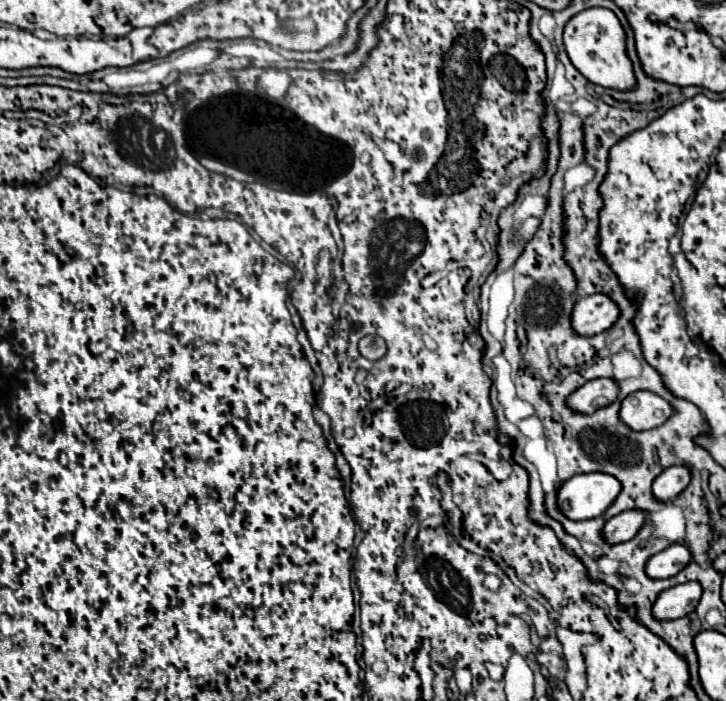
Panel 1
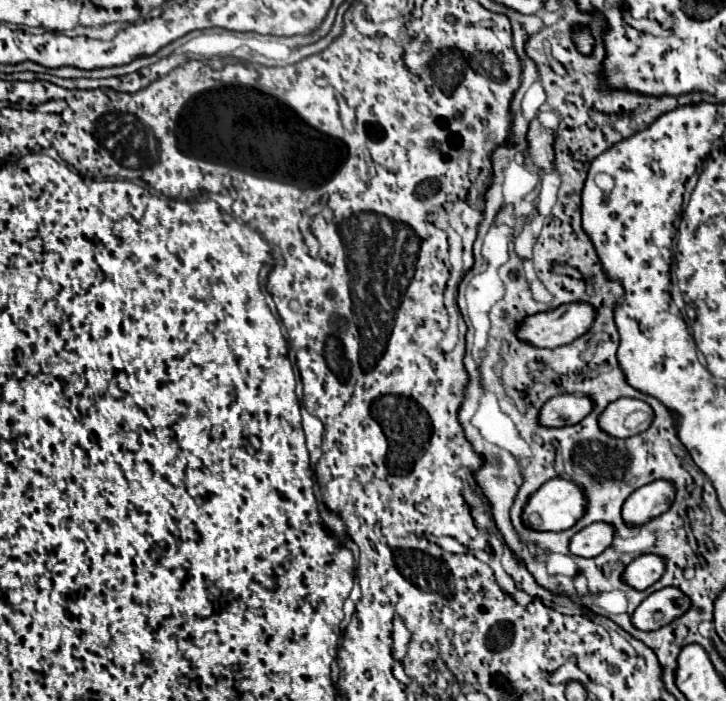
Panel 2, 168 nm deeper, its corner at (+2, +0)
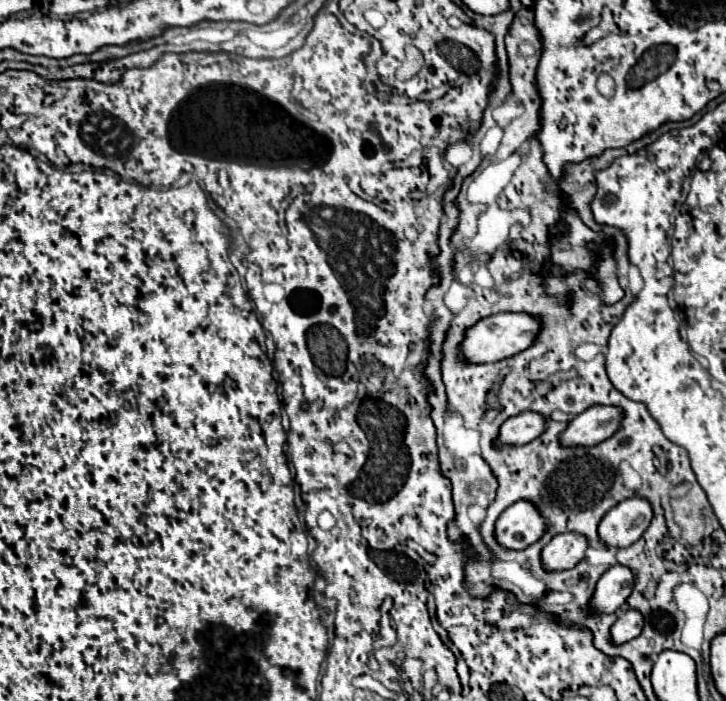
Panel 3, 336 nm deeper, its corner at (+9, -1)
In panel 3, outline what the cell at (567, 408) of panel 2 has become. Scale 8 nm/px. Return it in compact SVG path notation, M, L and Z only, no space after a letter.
M523 411L521 415L515 415L513 419L507 419L507 423L501 425L497 443L513 443L523 445L533 439L537 439L547 429L547 417L537 411Z

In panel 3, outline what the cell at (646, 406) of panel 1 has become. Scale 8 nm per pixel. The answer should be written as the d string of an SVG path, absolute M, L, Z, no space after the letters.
M593 405L587 411L579 413L565 433L561 435L563 445L597 445L609 437L613 437L623 419L623 409L615 405Z

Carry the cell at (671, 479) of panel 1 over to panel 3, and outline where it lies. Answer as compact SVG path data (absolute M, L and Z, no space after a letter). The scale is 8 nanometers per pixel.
M633 495L613 507L599 527L599 537L613 547L629 547L635 543L653 519L653 507L645 497Z

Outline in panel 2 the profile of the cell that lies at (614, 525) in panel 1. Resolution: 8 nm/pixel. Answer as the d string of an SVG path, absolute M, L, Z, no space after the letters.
M596 522L590 524L586 528L582 528L580 532L576 532L570 538L570 554L574 556L582 556L582 558L594 558L598 554L602 554L610 542L614 540L614 528L610 524L604 522Z

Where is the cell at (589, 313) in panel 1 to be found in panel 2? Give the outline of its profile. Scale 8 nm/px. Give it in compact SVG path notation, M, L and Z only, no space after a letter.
M562 304L554 310L526 316L518 324L516 336L536 348L558 348L586 334L594 316L596 312L590 304Z

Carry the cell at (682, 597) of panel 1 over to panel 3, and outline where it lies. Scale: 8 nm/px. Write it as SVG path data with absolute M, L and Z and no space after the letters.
M627 609L623 613L619 613L619 619L615 621L615 625L611 627L611 639L615 643L625 643L635 639L637 635L641 635L643 631L643 615L637 609Z

